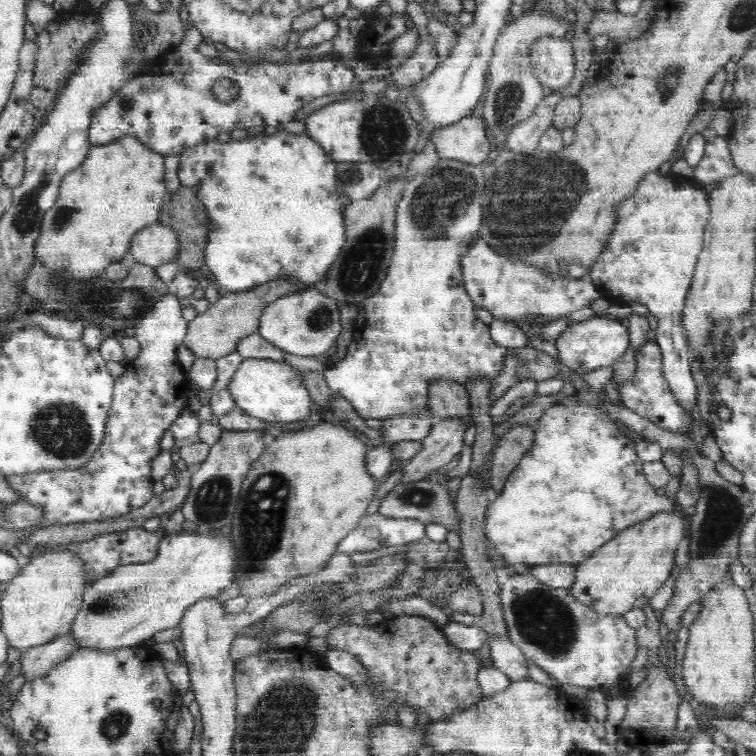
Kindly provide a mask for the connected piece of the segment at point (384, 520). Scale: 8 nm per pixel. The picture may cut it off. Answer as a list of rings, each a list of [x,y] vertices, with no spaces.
[[[380,513],[364,515],[339,542],[336,553],[376,550],[382,546],[426,540],[425,524],[412,518],[388,518]]]

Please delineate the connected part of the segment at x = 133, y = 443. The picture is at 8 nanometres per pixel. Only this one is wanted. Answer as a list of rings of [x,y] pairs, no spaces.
[[[176,300],[161,301],[135,326],[135,337],[142,350],[138,358],[125,362],[124,375],[115,378],[105,436],[88,463],[74,469],[5,476],[10,487],[22,496],[19,501],[44,511],[38,522],[41,528],[114,518],[148,504],[155,496],[150,462],[162,450],[160,442],[165,431],[189,403],[186,372],[177,359],[178,347],[185,339],[189,323],[181,310]]]

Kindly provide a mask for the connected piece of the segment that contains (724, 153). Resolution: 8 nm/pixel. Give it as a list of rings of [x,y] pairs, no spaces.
[[[717,136],[714,140],[706,142],[704,156],[700,163],[693,168],[694,176],[691,181],[704,189],[710,182],[730,178],[741,172],[732,161],[732,154],[728,149],[728,137]]]

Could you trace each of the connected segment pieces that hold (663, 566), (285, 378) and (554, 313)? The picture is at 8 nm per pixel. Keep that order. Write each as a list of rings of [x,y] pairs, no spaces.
[[[680,510],[656,512],[639,523],[632,524],[616,534],[590,558],[577,565],[576,578],[568,588],[576,601],[596,608],[600,615],[625,615],[632,609],[642,609],[666,582],[674,568],[674,554],[678,542],[684,538],[686,520]]]
[[[268,358],[244,359],[227,387],[230,395],[240,408],[253,418],[283,426],[307,418],[311,414],[312,400],[303,384],[302,372],[290,364],[283,364]]]
[[[476,240],[463,256],[462,276],[464,288],[472,302],[478,307],[489,310],[494,319],[503,321],[534,320],[548,318],[556,320],[578,309],[583,309],[598,300],[601,293],[590,276],[574,279],[546,275],[536,265],[528,265],[522,257],[506,257],[492,250],[486,242]]]

